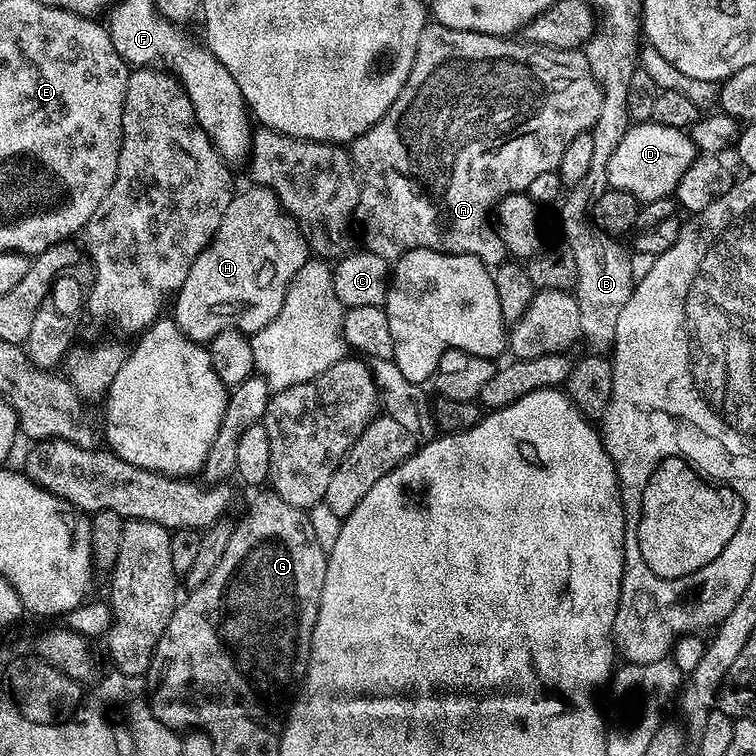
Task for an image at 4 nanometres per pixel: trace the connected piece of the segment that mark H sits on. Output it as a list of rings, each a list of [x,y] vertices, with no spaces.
[[[248,186],[241,196],[240,193],[233,195],[230,206],[226,206],[226,215],[222,217],[222,226],[218,226],[212,241],[200,251],[198,258],[194,258],[186,282],[182,282],[174,297],[176,325],[197,342],[207,342],[218,334],[233,330],[245,334],[262,330],[274,322],[278,310],[282,310],[290,282],[308,259],[310,249],[296,219],[280,205],[269,188]]]

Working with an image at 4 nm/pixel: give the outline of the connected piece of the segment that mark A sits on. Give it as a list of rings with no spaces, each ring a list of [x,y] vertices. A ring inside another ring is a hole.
[[[435,22],[425,23],[422,34],[418,38],[418,50],[414,58],[414,66],[410,70],[410,78],[406,78],[406,86],[398,94],[396,100],[388,104],[388,112],[381,120],[361,136],[351,141],[352,162],[360,178],[359,215],[364,216],[364,244],[369,252],[378,254],[384,260],[395,262],[402,254],[410,250],[425,248],[435,252],[449,252],[455,256],[476,256],[486,265],[495,266],[506,259],[504,244],[496,235],[490,217],[503,196],[511,192],[527,193],[530,182],[538,178],[538,174],[557,171],[562,162],[562,153],[566,146],[578,138],[578,134],[591,132],[594,122],[598,122],[598,114],[602,110],[602,90],[594,78],[590,66],[586,62],[583,51],[548,48],[546,45],[521,42],[516,38],[491,36],[485,32],[467,32],[466,30],[450,30],[450,26]]]

